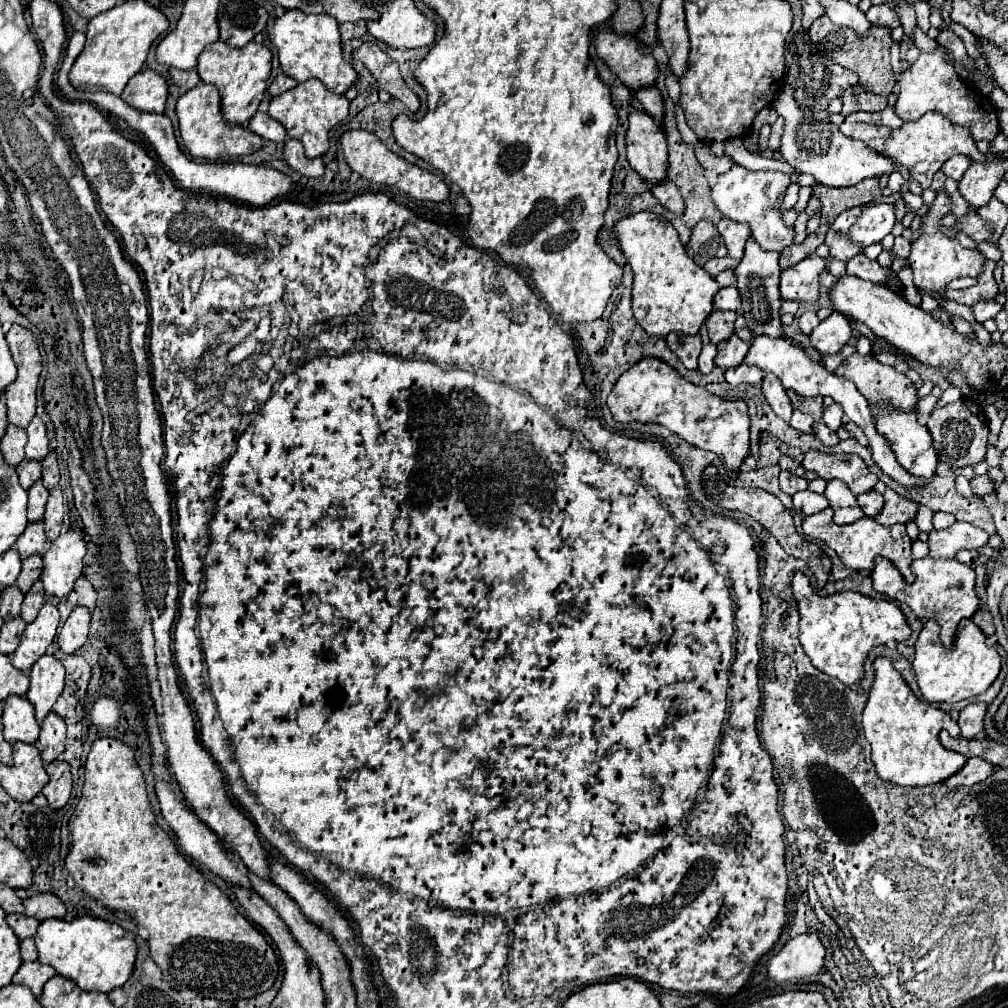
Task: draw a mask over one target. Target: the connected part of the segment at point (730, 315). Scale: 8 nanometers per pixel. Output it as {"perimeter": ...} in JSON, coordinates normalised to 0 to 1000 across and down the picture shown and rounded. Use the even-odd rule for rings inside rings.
{"perimeter":[[[707,308],[705,313],[701,315],[701,329],[707,341],[713,341],[721,337],[727,331],[727,319],[731,312],[729,310],[717,310],[717,308]]]}

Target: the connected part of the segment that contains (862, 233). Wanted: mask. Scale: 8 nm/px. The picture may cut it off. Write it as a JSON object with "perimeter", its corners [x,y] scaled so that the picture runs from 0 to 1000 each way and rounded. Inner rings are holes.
{"perimeter":[[[858,202],[854,204],[854,214],[842,226],[842,238],[856,248],[862,242],[874,240],[880,232],[884,232],[886,224],[886,202]]]}

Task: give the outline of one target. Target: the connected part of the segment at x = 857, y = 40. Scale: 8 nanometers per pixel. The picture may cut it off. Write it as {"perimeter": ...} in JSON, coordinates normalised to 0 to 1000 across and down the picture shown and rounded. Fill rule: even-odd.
{"perimeter":[[[820,16],[811,18],[805,28],[803,28],[803,36],[807,40],[807,44],[811,44],[811,48],[816,54],[822,54],[826,62],[830,62],[832,65],[848,71],[852,75],[852,83],[866,93],[874,93],[874,95],[882,95],[888,87],[888,79],[884,73],[884,60],[882,60],[882,48],[884,48],[884,34],[878,26],[864,26],[864,30],[854,38],[850,36],[844,28],[838,26],[830,26],[826,24]]]}

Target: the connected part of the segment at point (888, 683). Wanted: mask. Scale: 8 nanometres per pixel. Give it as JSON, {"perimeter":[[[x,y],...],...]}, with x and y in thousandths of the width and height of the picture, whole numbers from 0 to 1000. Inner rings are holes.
{"perimeter":[[[870,653],[866,661],[868,679],[862,687],[862,694],[856,704],[856,724],[866,744],[864,754],[868,758],[868,766],[874,774],[892,780],[922,780],[932,778],[936,774],[939,780],[965,780],[979,774],[987,766],[987,762],[975,752],[959,754],[959,750],[936,742],[936,738],[932,736],[932,726],[939,724],[943,730],[949,730],[949,716],[945,716],[939,706],[914,696],[894,673],[894,669],[886,663],[882,653]],[[951,764],[953,768],[949,768]]]}

